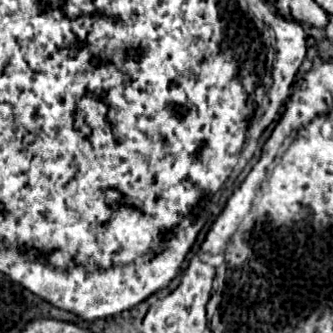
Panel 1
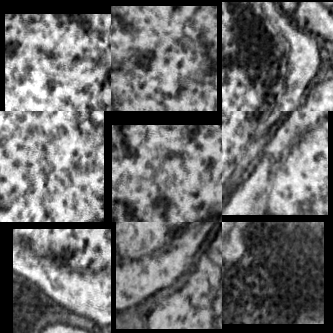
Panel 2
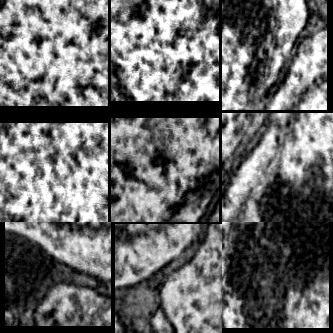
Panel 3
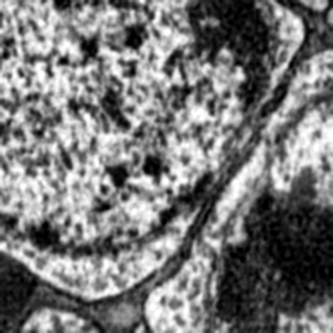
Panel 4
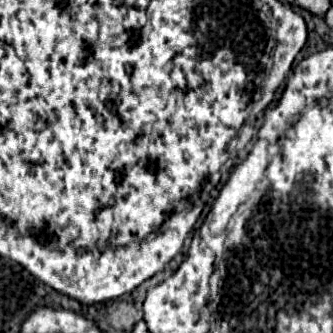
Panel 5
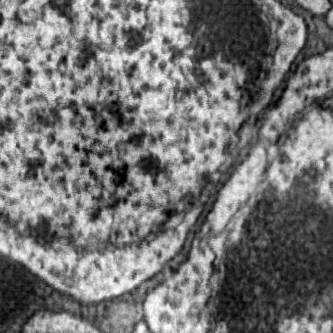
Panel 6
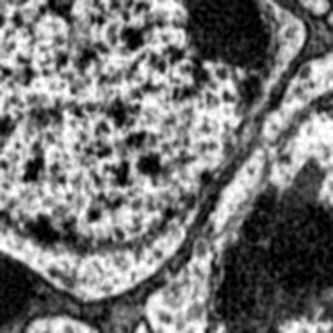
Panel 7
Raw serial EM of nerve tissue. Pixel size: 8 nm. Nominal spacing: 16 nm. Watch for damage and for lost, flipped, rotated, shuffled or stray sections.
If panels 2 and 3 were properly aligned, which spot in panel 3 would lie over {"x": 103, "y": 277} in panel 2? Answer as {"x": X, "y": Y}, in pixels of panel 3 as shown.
{"x": 103, "y": 233}

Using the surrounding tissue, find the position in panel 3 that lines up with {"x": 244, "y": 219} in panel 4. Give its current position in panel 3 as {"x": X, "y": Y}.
{"x": 256, "y": 204}

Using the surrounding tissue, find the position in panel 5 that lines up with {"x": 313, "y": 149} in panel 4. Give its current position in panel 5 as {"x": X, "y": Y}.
{"x": 313, "y": 149}

